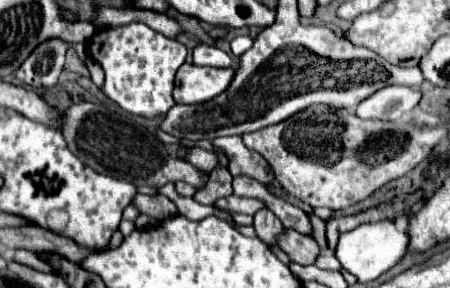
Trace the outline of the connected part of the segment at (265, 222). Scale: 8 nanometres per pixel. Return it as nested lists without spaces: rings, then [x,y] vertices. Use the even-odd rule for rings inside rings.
[[[262,207],[262,209],[254,215],[254,229],[256,229],[258,237],[264,239],[268,245],[276,245],[274,235],[276,235],[280,229],[284,229],[284,225],[278,221],[278,217],[276,217],[270,209]]]

